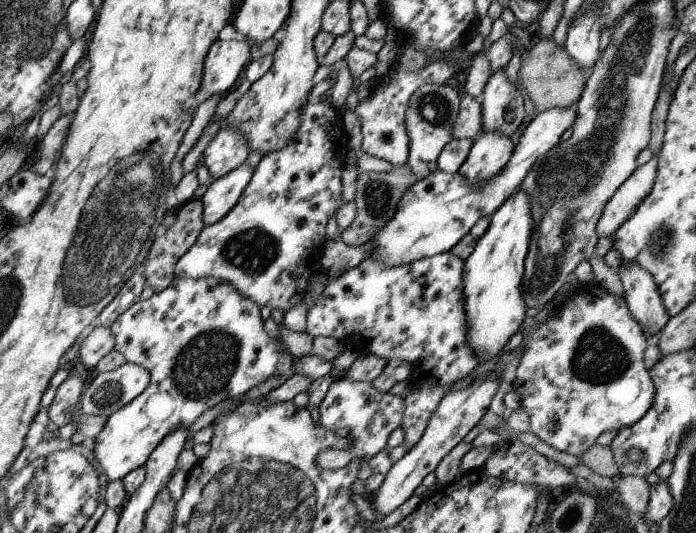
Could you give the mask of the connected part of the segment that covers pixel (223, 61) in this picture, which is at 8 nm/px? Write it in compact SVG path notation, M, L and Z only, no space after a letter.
M246 38L217 40L207 55L203 86L198 99L204 102L214 94L224 94L234 86L240 72L250 62L250 46Z

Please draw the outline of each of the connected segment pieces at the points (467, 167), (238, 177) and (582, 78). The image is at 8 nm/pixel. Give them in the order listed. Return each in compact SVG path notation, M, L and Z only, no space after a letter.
M484 133L479 140L474 141L459 173L472 185L486 182L508 164L513 150L510 137L500 133Z
M246 163L226 176L216 179L201 197L203 204L202 222L210 226L224 218L238 202L253 175L254 168Z
M540 39L537 44L530 47L528 53L522 58L522 67L519 69L518 76L520 76L518 84L523 84L535 109L541 113L554 107L576 106L583 93L588 75L586 71L579 69L572 62L564 47L556 46L553 39Z

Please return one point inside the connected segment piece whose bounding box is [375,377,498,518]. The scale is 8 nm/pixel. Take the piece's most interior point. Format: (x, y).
(457, 413)

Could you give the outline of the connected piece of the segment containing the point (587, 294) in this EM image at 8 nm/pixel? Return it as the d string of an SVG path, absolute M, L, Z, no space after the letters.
M596 280L594 282L578 283L572 290L570 297L564 299L561 305L556 305L553 308L553 313L549 317L546 317L537 327L535 327L534 318L523 320L523 327L523 341L521 344L524 352L517 367L514 390L518 392L521 398L521 408L526 411L528 418L530 418L529 431L536 434L542 442L546 442L546 444L549 444L552 448L556 448L560 452L566 452L580 458L586 449L596 444L596 438L602 432L608 432L608 430L625 430L631 427L653 405L656 387L649 373L649 364L643 360L644 351L651 341L647 340L640 325L632 318L623 296L608 292Z

